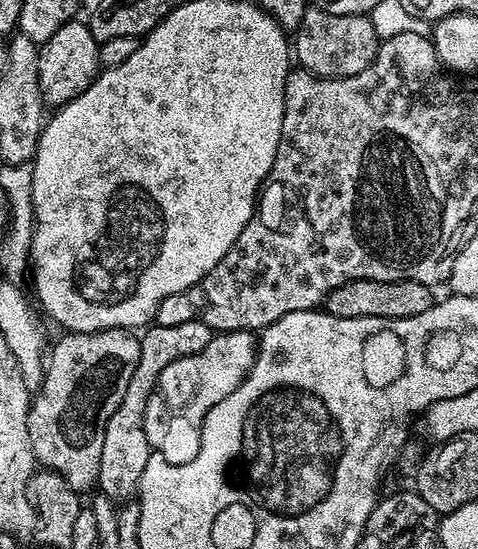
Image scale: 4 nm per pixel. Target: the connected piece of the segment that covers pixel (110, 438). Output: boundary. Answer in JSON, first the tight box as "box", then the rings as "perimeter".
{"box":[97,320,214,502],"perimeter":[[[198,320],[179,322],[179,326],[159,326],[154,323],[144,329],[140,337],[139,366],[135,366],[135,374],[131,374],[131,382],[127,386],[127,394],[123,394],[123,402],[115,406],[115,414],[111,414],[107,430],[103,434],[103,454],[99,458],[97,488],[110,500],[129,502],[138,495],[141,475],[151,455],[143,418],[147,410],[147,398],[155,390],[159,374],[167,370],[171,362],[187,358],[191,354],[199,354],[199,350],[203,350],[203,346],[207,346],[207,342],[211,342],[214,335],[212,328]]]}

